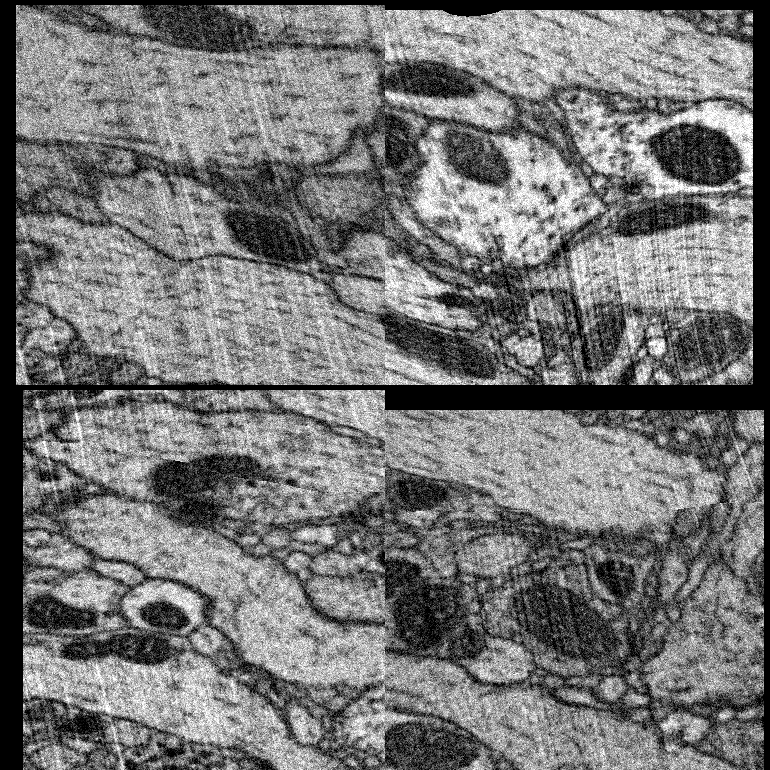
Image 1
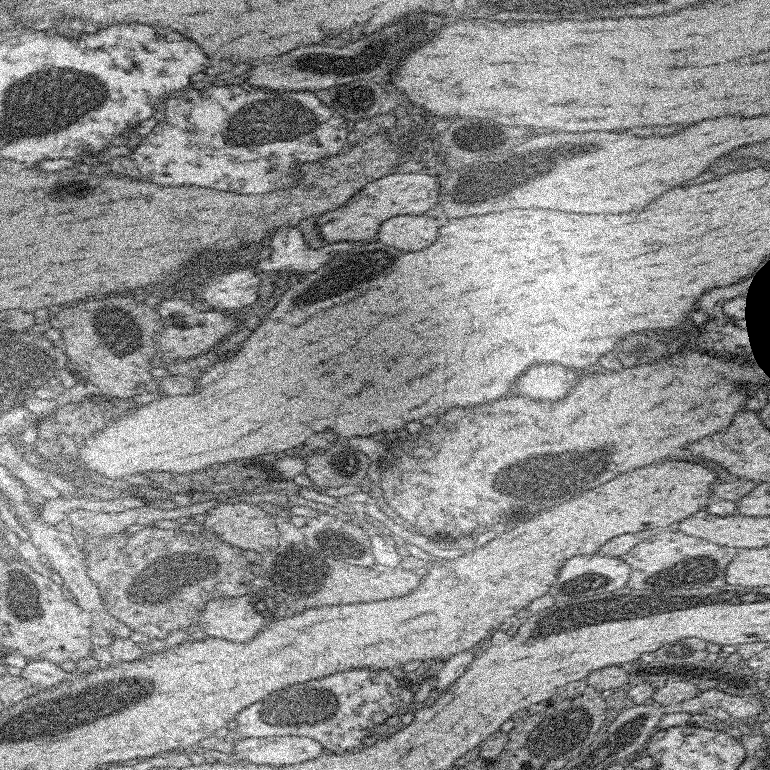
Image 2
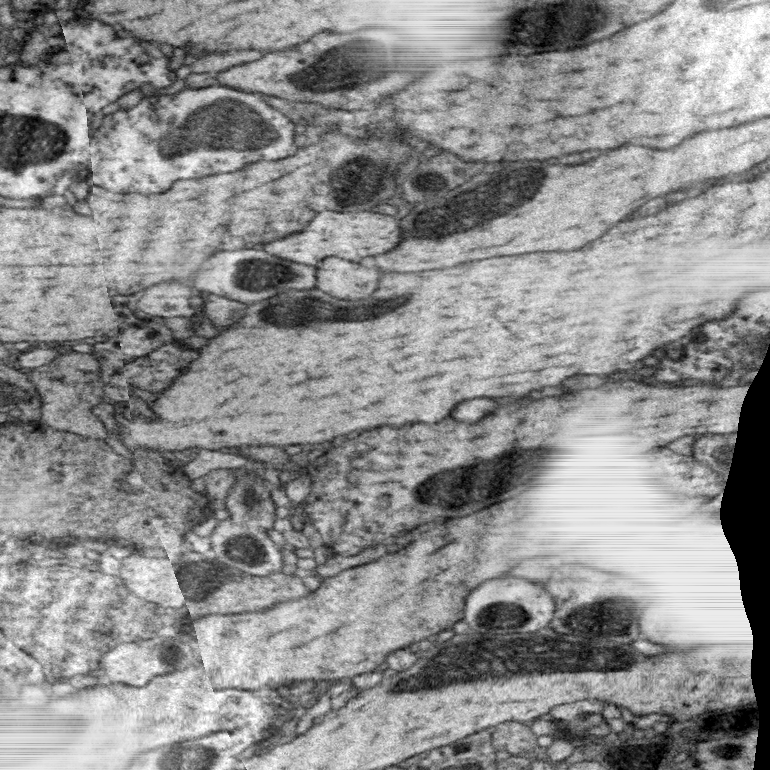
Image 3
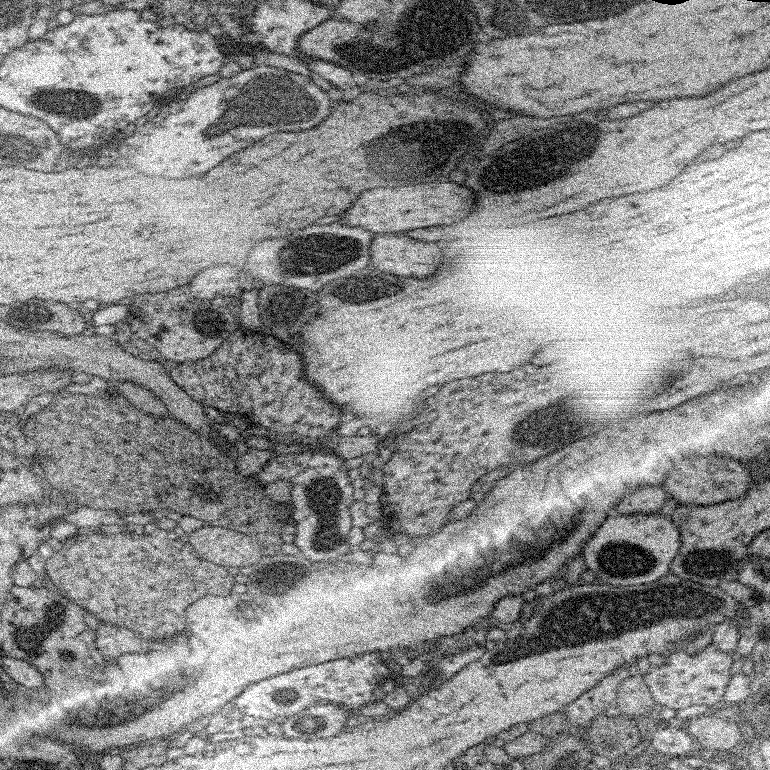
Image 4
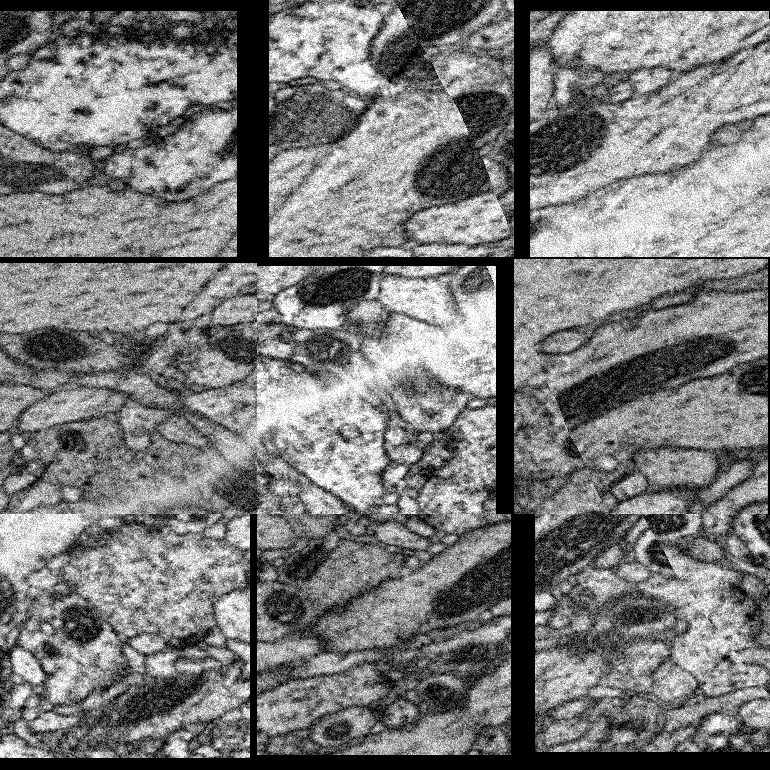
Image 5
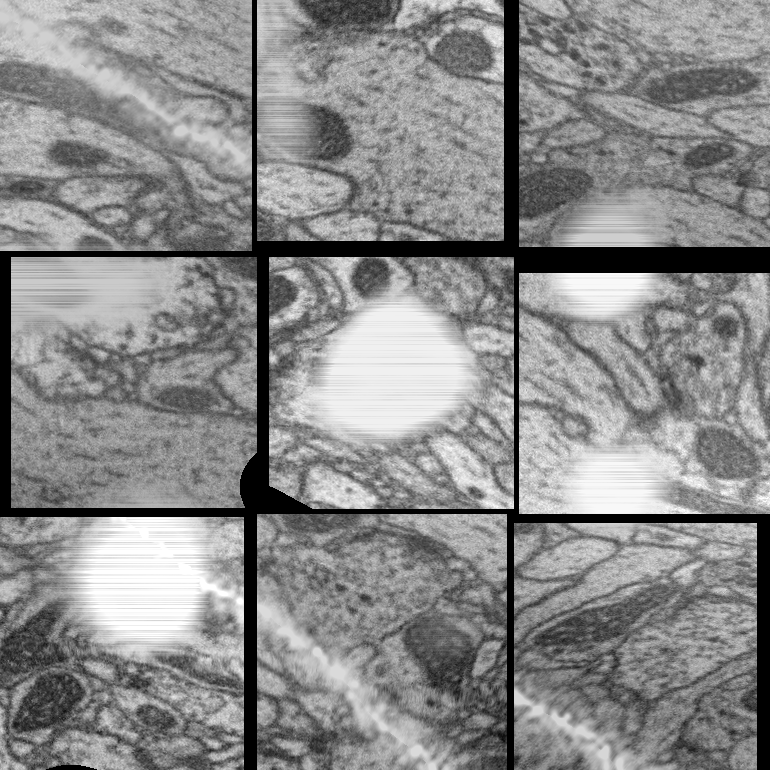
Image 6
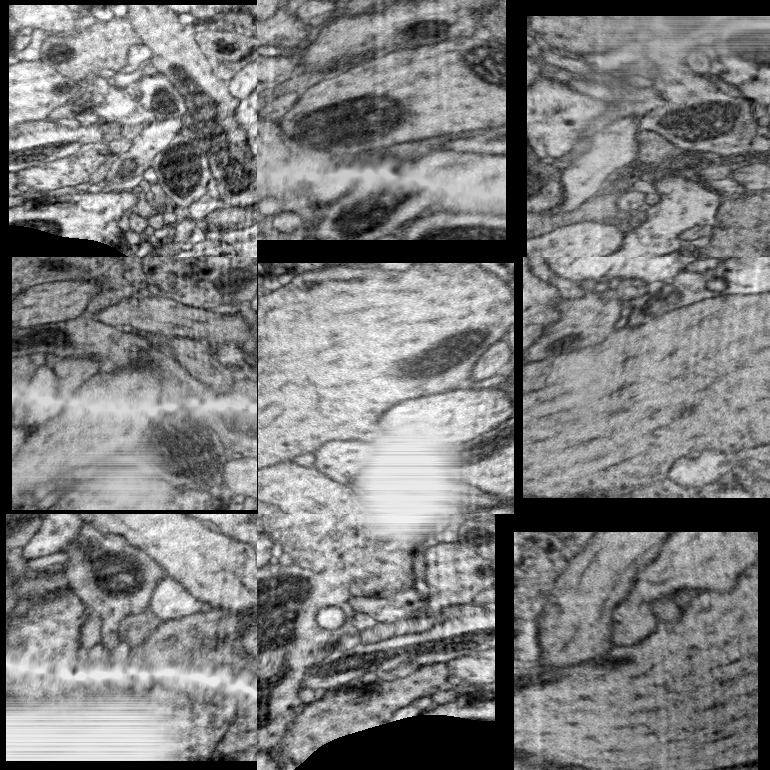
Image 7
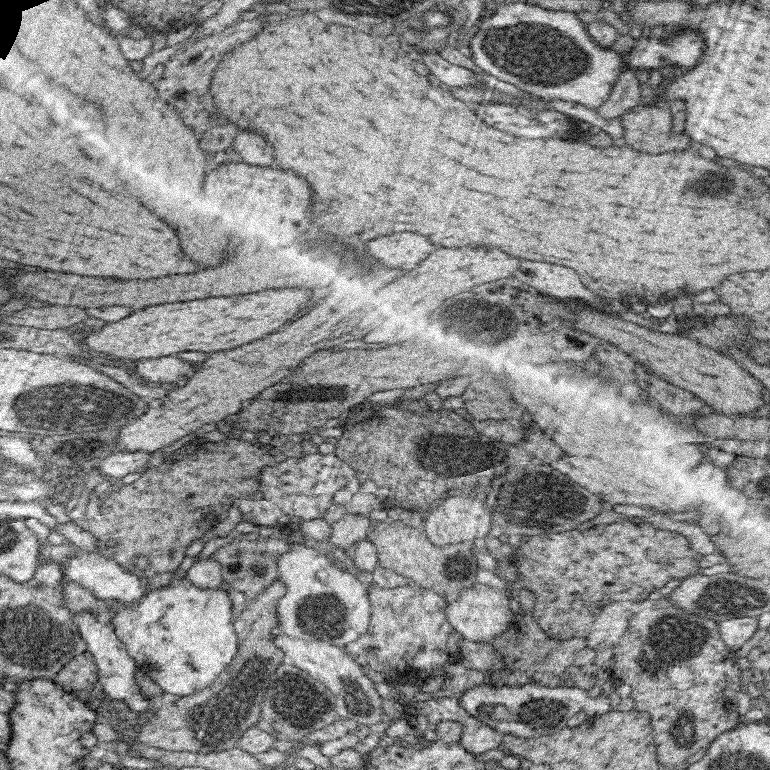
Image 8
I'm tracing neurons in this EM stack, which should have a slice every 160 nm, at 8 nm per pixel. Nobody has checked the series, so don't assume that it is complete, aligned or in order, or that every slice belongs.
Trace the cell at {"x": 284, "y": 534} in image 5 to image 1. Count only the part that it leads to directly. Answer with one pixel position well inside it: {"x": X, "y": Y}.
{"x": 490, "y": 555}

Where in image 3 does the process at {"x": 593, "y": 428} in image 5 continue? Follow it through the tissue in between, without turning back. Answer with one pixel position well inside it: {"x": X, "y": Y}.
{"x": 347, "y": 629}

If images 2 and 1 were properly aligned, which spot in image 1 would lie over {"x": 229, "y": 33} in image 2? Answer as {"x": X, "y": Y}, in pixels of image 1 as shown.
{"x": 505, "y": 47}

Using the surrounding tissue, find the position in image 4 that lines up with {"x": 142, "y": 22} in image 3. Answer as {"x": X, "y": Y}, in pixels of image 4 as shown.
{"x": 175, "y": 19}

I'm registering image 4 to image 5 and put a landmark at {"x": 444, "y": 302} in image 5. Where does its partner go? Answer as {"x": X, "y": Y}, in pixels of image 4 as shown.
{"x": 448, "y": 271}

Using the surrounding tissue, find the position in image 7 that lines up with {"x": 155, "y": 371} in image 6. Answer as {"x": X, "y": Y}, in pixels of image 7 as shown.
{"x": 583, "y": 314}

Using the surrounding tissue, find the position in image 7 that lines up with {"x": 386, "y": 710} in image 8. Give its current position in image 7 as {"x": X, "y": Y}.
{"x": 119, "y": 162}

